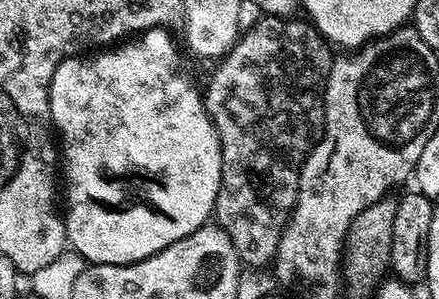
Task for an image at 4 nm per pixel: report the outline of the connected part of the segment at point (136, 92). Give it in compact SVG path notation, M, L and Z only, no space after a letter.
M164 28L145 30L115 48L108 48L91 56L67 58L65 62L58 64L52 77L48 89L48 107L52 109L52 124L62 143L62 182L63 185L64 182L68 185L68 214L66 210L63 215L64 229L68 231L67 245L82 255L85 263L126 266L130 262L141 262L143 258L149 258L159 250L165 250L170 244L190 236L213 217L216 209L216 197L220 191L220 138L216 135L216 125L212 123L212 117L208 115L201 87L199 90L192 83L191 76L184 71L180 50L168 34L171 33Z

